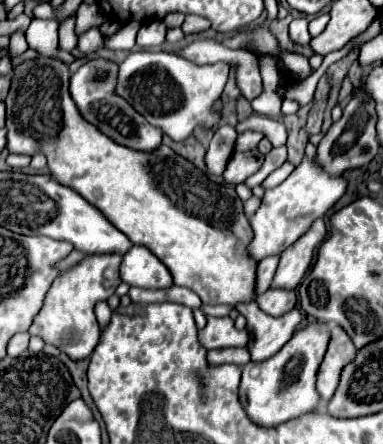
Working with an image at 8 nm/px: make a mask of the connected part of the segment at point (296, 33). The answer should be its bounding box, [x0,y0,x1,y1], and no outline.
[290,18,310,46]

